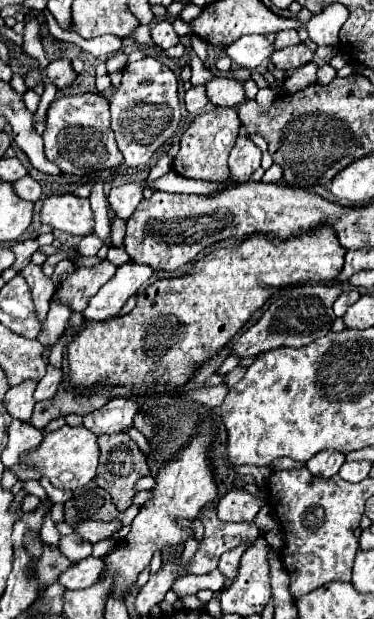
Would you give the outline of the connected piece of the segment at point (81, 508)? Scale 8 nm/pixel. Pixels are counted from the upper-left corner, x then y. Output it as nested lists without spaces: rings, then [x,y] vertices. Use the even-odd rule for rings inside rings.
[[[89,483],[91,487],[81,487],[73,491],[73,499],[65,503],[65,521],[69,525],[75,525],[83,519],[97,519],[97,521],[119,521],[121,525],[131,525],[133,517],[137,515],[139,507],[131,505],[125,511],[115,509],[111,495],[97,487],[95,483]]]

